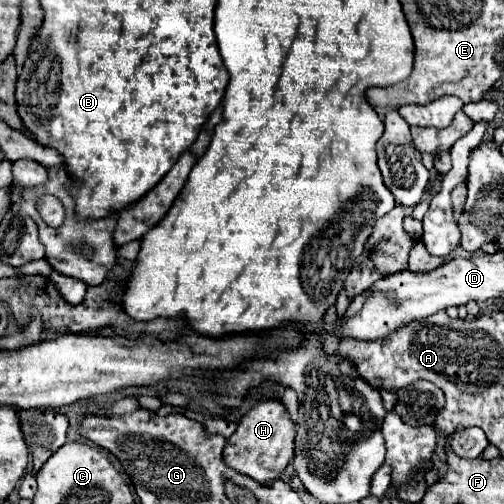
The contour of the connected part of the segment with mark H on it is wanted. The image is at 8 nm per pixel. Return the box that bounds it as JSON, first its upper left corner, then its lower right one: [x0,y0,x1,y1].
[223,400,295,484]

